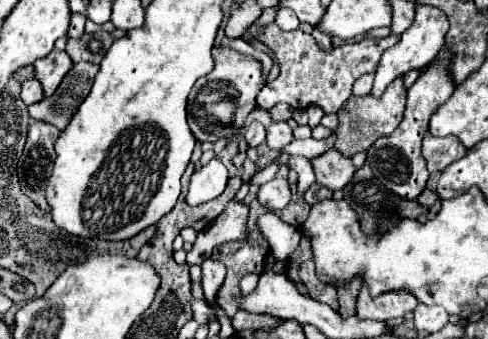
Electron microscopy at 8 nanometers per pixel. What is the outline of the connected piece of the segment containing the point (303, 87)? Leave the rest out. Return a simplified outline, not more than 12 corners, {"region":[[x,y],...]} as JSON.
{"region":[[263,25],[279,77],[257,105],[337,113],[399,35],[323,51],[301,29]]}

